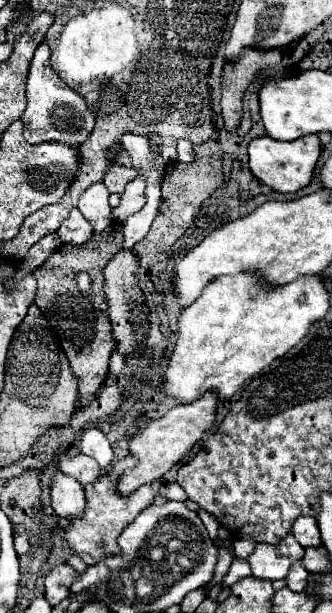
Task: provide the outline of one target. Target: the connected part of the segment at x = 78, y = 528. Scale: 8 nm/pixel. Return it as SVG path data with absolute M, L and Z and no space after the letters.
M125 457L121 461L117 461L103 477L99 477L97 483L93 485L85 485L85 513L77 515L77 517L69 517L67 523L63 525L63 539L67 541L69 549L75 551L87 565L93 565L105 557L113 557L113 553L117 553L117 537L121 535L121 531L149 505L153 503L161 483L153 483L153 485L145 485L141 489L137 489L135 493L131 493L129 497L121 497L115 491L115 483L119 479L119 475L125 469L133 469L135 461L131 457Z

